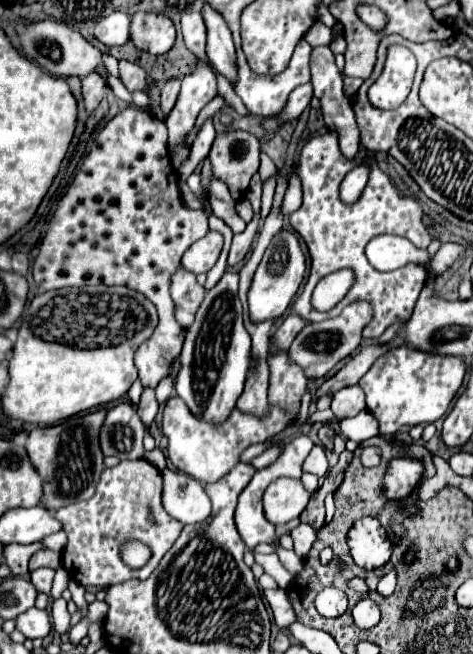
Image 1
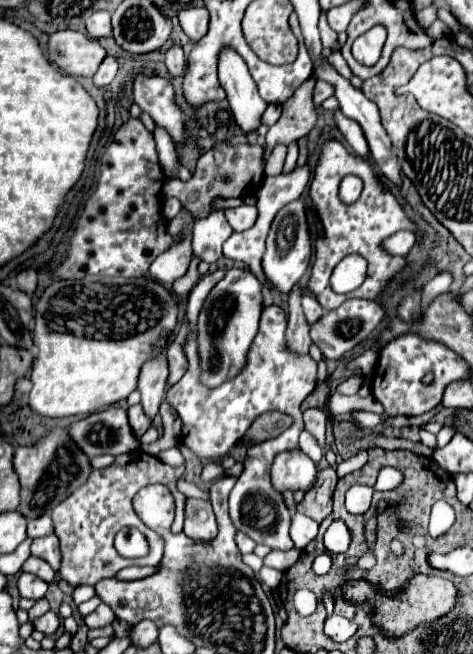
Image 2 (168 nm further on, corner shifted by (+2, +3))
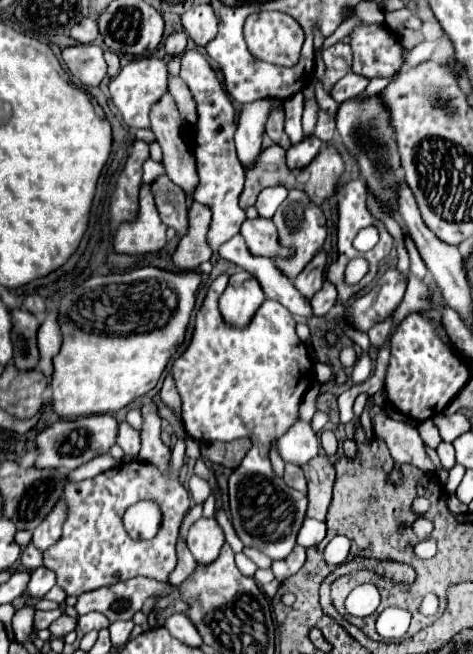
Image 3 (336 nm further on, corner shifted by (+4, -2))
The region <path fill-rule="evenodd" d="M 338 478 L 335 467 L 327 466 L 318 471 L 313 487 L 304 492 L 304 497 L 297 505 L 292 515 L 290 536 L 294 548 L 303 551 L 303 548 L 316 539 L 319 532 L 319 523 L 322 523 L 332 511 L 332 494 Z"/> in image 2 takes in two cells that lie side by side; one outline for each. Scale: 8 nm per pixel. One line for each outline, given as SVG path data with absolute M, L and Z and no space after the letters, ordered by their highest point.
M327 466L318 471L313 487L304 492L304 497L297 505L297 510L309 518L313 518L317 523L322 523L332 511L332 494L338 478L335 467Z
M296 511L292 515L290 524L290 536L293 539L294 548L303 551L303 548L316 539L319 532L319 523L305 514Z

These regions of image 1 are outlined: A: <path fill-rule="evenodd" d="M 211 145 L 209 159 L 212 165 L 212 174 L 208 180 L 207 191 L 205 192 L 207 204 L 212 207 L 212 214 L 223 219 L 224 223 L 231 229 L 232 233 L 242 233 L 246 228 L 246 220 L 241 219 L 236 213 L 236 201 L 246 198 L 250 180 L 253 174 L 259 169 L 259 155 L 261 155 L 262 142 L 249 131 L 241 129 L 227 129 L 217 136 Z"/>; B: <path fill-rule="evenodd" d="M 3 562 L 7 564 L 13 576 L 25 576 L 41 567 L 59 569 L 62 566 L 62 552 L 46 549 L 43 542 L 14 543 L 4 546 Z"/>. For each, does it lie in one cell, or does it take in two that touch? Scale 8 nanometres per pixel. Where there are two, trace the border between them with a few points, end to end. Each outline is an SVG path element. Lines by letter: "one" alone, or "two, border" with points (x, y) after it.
A: two, border (213, 175), (225, 184), (230, 196), (235, 201)
B: two, border (45, 549), (37, 550), (29, 558), (27, 563), (28, 571)

